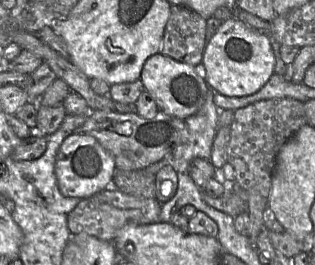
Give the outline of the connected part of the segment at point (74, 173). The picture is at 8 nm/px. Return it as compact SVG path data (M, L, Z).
M72 133L60 146L54 171L59 191L63 196L84 199L110 187L116 169L110 153L93 137Z

